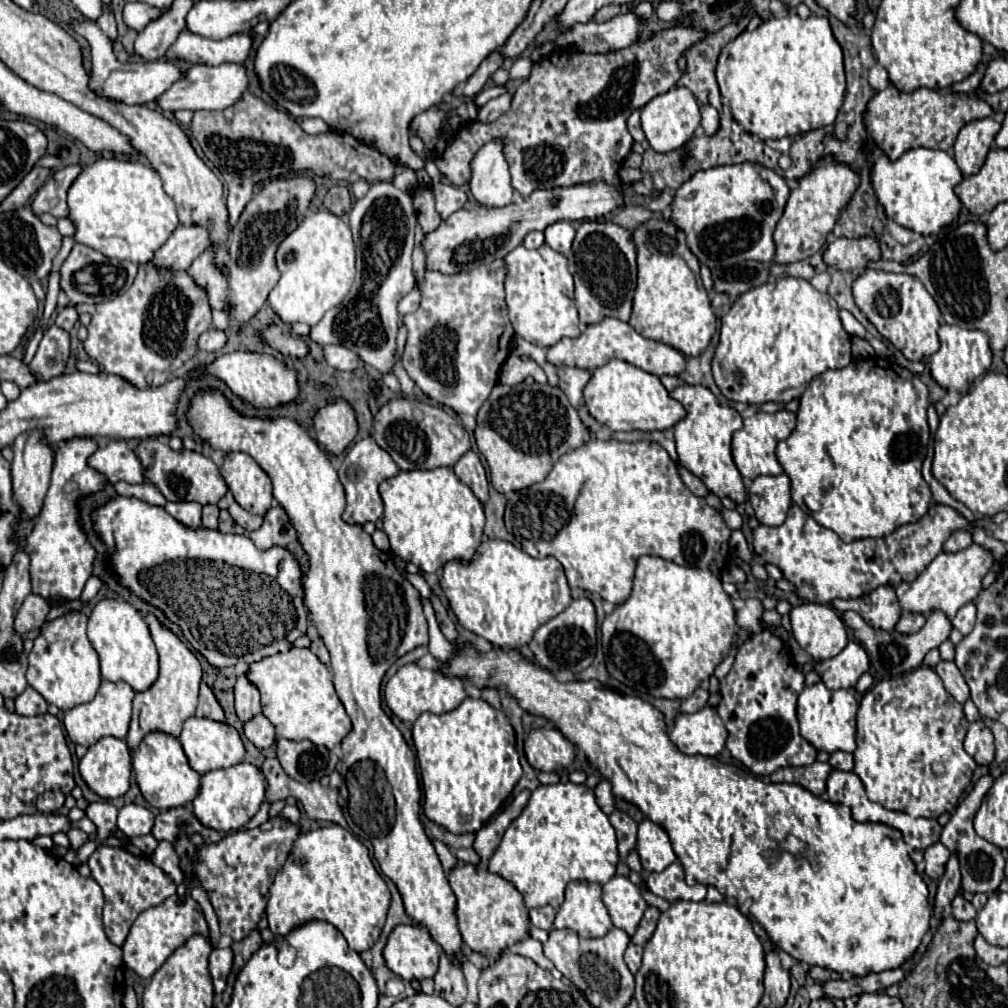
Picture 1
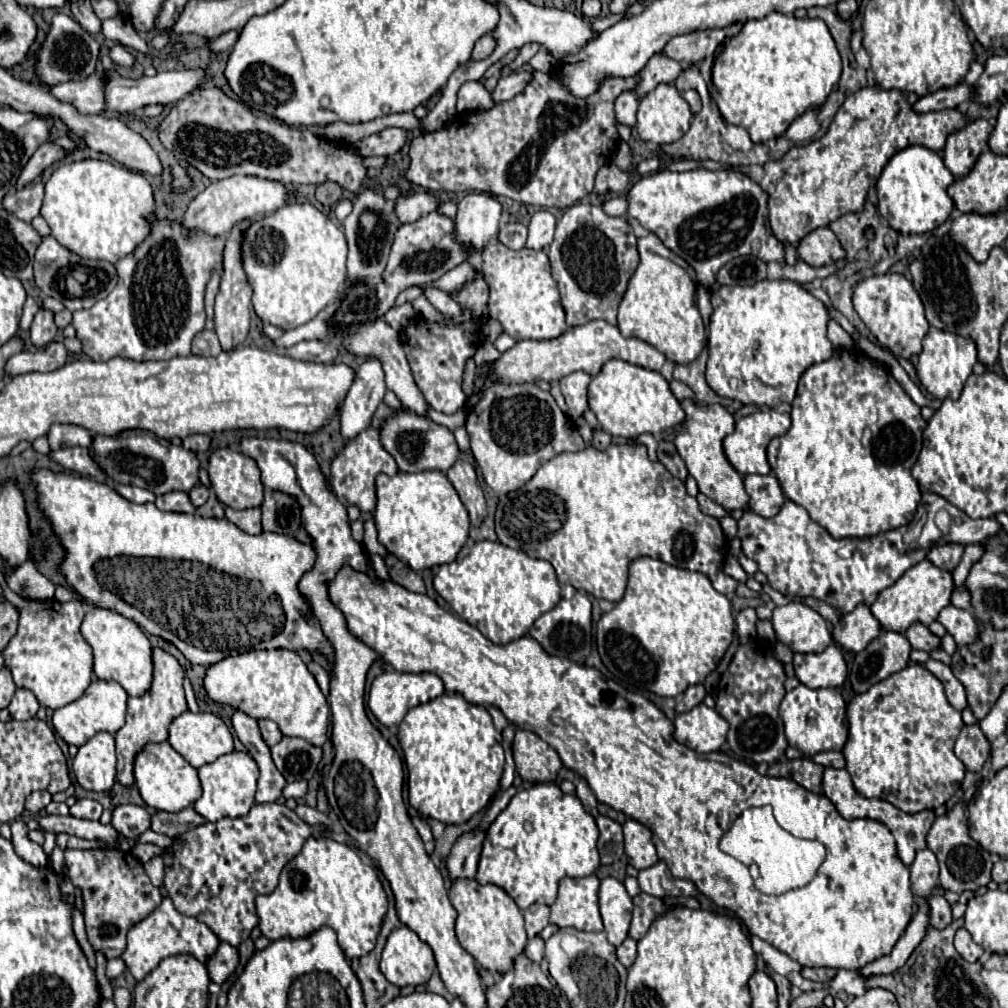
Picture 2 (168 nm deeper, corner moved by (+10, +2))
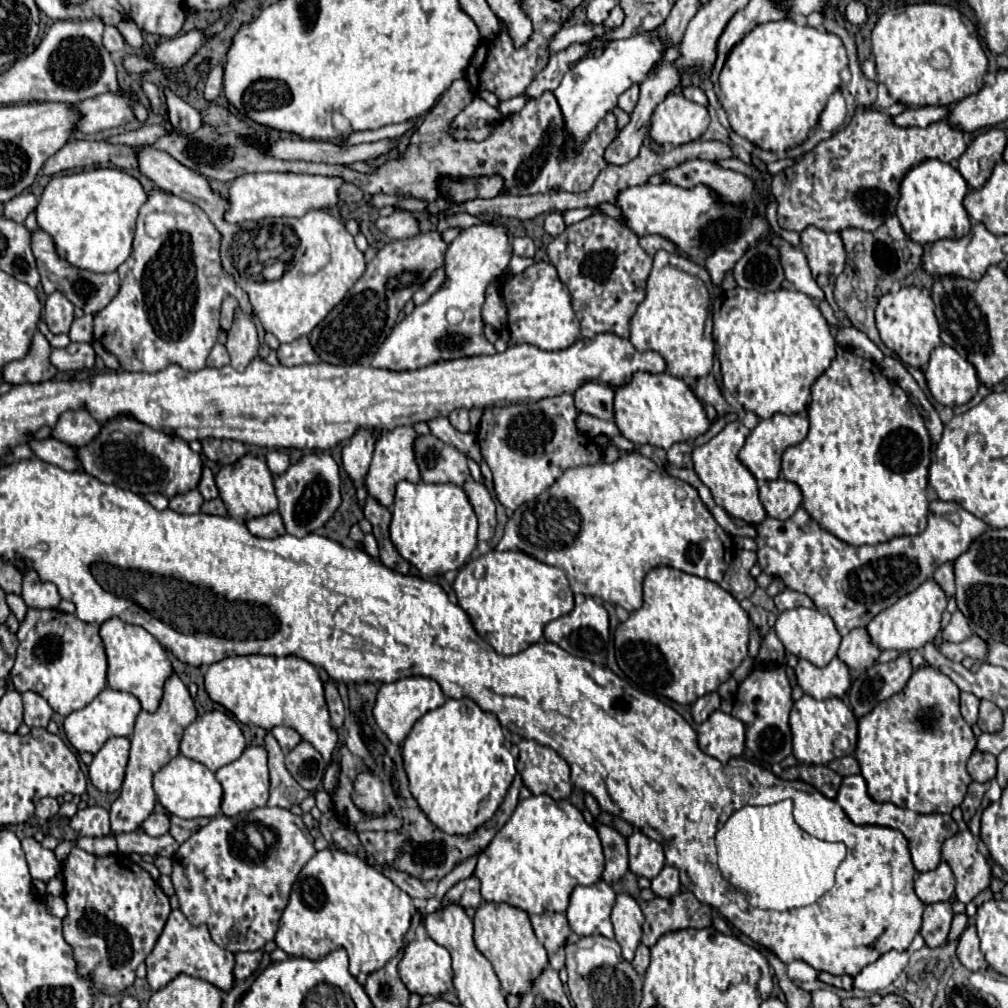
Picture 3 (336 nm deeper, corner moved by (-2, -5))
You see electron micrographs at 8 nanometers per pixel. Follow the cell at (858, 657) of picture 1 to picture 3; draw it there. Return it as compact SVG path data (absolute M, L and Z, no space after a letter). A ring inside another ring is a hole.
M834 657L824 669L802 659L796 667L796 679L804 693L814 699L842 697L850 689L850 671L838 657Z

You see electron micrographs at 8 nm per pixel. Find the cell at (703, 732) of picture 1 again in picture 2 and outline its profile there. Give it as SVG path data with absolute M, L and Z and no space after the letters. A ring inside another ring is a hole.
M706 704L674 718L674 736L696 752L716 752L726 742L728 722Z

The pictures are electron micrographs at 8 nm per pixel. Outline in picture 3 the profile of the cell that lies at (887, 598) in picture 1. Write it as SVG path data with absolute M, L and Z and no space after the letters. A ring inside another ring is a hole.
M856 627L842 637L838 657L850 667L850 671L866 671L870 665L876 663L880 649L872 643L866 627Z

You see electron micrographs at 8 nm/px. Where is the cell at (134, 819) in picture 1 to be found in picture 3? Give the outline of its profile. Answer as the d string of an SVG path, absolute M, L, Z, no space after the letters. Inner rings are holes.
M152 813L152 815L140 825L140 829L142 829L144 833L148 833L150 837L160 837L160 835L168 833L168 829L170 829L170 819L168 819L168 815L164 815L164 813Z

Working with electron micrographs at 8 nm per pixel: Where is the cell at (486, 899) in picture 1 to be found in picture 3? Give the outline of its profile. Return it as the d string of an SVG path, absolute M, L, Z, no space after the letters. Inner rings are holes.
M482 901L472 921L474 921L476 947L492 963L502 989L506 993L516 993L516 995L526 993L534 983L534 979L542 973L542 969L548 967L548 955L544 951L544 945L536 939L532 931L528 913L508 903Z

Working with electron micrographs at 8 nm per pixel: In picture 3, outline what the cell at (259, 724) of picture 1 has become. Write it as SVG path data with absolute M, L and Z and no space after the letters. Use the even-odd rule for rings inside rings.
M274 727L272 735L276 737L276 741L280 743L284 753L292 751L292 747L296 747L302 741L302 737L294 729L290 729L290 727Z

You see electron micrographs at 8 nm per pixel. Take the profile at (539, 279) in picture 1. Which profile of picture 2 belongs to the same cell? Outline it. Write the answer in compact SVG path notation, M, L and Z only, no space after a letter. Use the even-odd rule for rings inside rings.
M492 242L482 252L480 272L490 288L488 316L498 320L508 336L514 340L552 340L566 330L564 308L550 274L546 252L528 248L510 250L500 242Z

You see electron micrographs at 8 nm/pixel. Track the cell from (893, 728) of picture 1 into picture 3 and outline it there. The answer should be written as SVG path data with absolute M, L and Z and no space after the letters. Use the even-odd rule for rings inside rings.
M920 667L912 673L906 687L890 699L878 703L868 715L858 719L858 747L854 757L860 763L862 777L868 785L868 795L878 803L890 801L898 807L912 809L916 813L952 813L972 783L966 771L966 761L976 749L976 737L972 727L960 715L960 691L952 679L934 667Z

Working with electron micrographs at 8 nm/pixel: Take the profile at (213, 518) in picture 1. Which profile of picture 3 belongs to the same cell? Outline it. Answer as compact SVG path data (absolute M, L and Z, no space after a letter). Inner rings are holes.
M206 467L204 473L202 473L202 481L200 481L200 485L198 485L198 491L202 493L204 501L210 501L210 499L216 499L216 497L218 497L218 487L216 487L214 475L212 475L212 471L210 471L208 467Z

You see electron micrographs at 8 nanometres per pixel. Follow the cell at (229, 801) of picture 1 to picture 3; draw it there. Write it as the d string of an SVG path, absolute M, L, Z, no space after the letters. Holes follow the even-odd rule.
M246 747L240 759L220 767L216 771L216 779L224 789L220 813L226 817L234 817L242 811L252 811L256 807L264 807L268 801L268 765L266 765L266 749L264 747Z

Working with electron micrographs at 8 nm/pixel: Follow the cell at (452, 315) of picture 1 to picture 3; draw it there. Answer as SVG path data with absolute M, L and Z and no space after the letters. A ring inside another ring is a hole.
M454 409L450 415L448 415L450 423L462 431L462 433L468 433L470 431L470 419L468 419L468 409Z

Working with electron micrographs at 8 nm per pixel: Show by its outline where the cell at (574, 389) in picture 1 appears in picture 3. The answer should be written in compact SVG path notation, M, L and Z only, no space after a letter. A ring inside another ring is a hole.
M588 381L582 387L578 387L574 393L574 403L578 411L590 413L604 421L614 419L612 401L614 401L614 389L598 381Z

